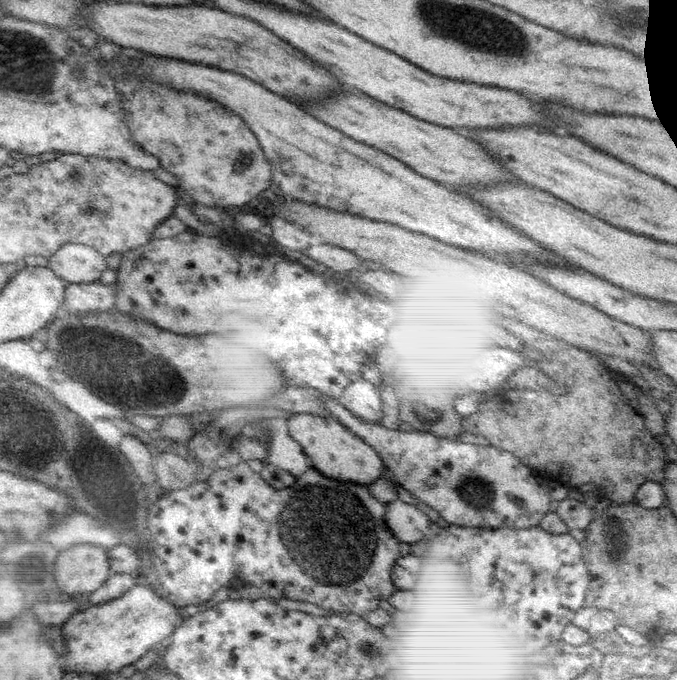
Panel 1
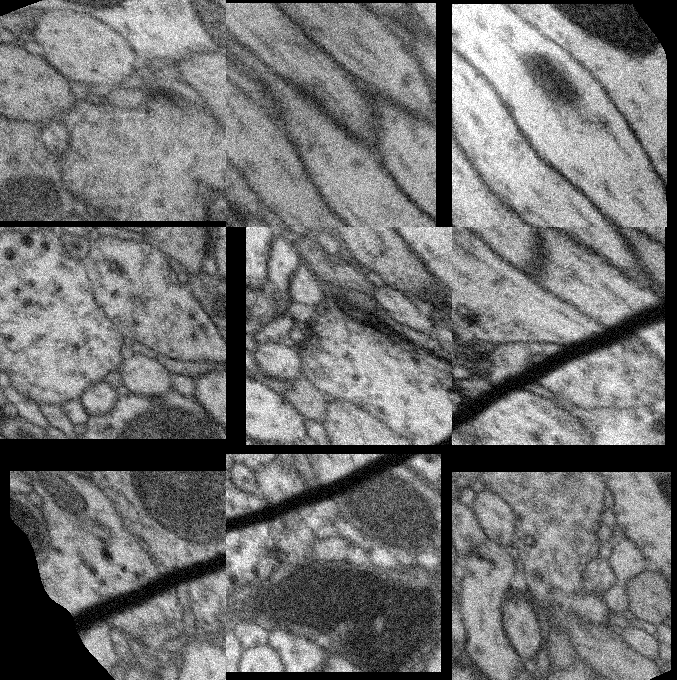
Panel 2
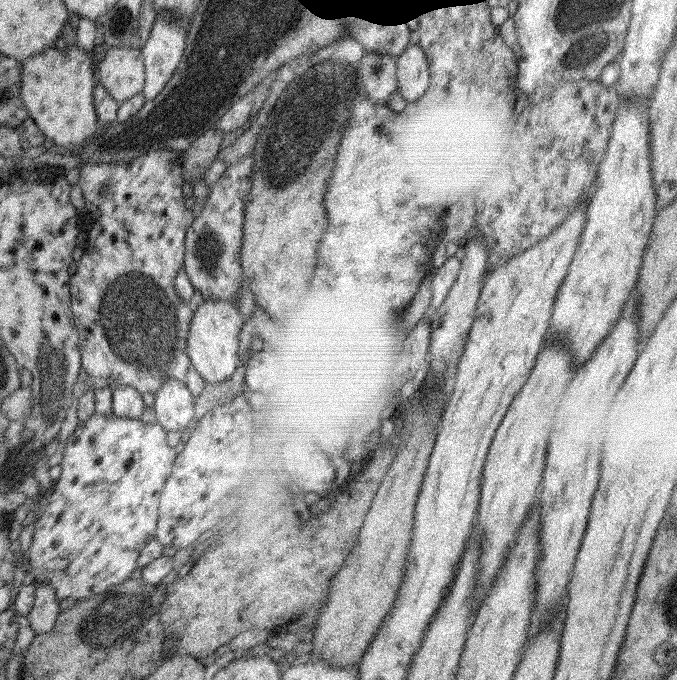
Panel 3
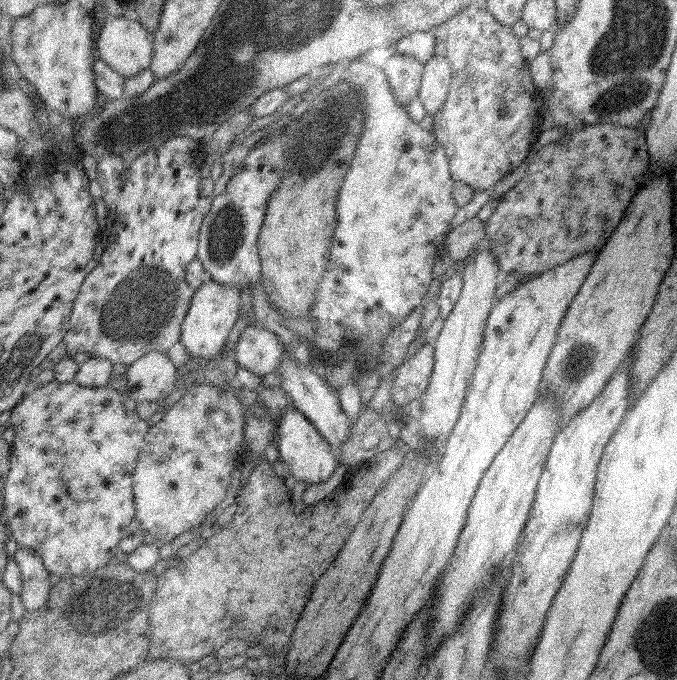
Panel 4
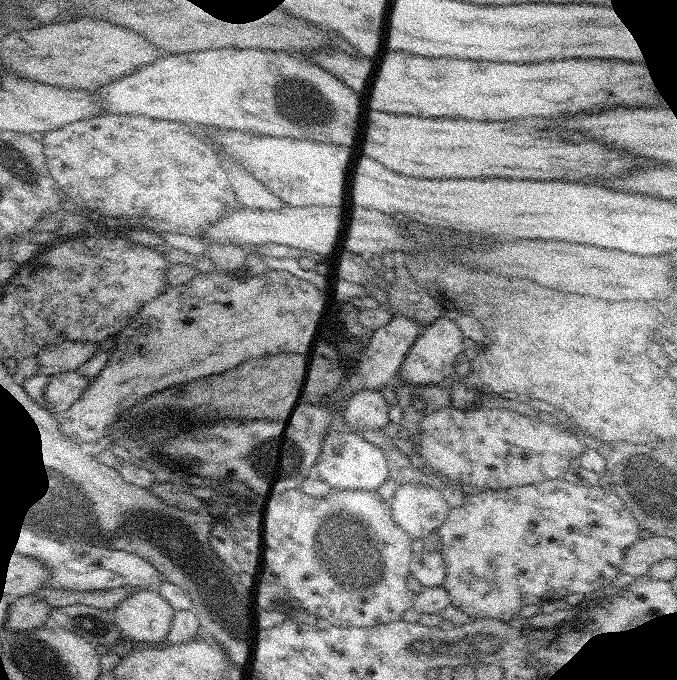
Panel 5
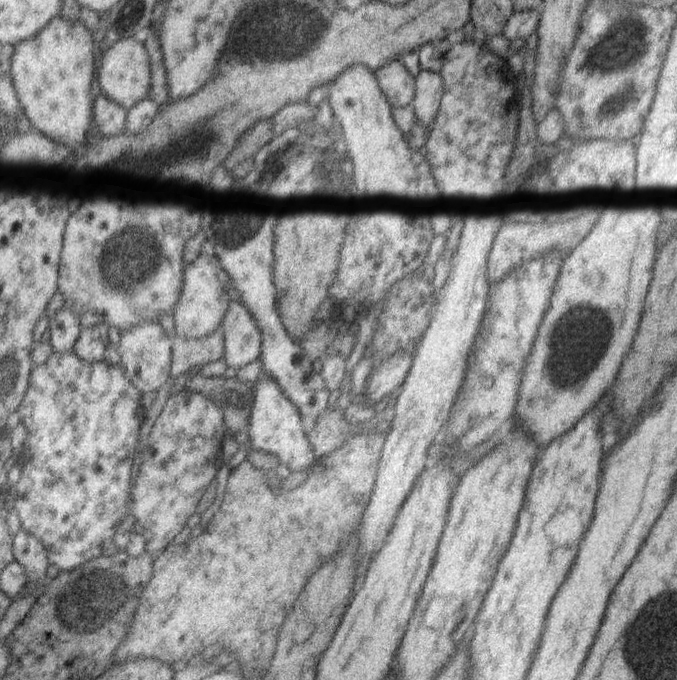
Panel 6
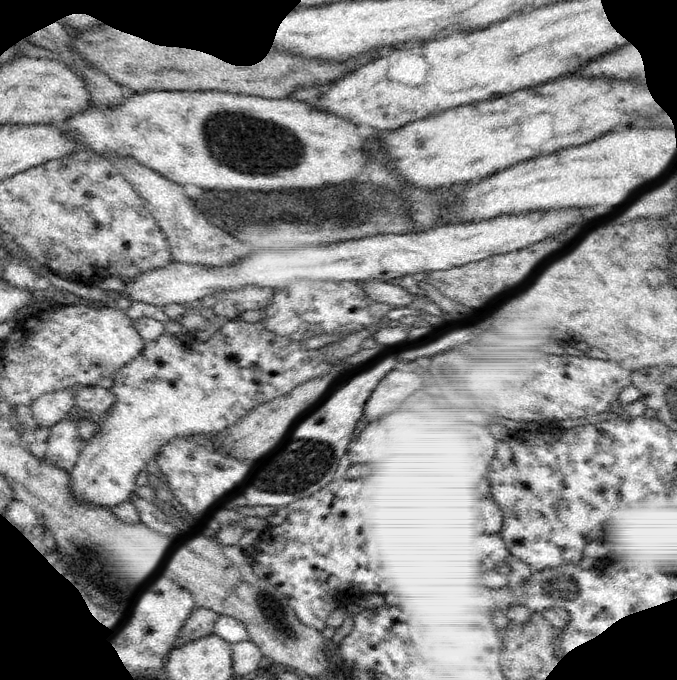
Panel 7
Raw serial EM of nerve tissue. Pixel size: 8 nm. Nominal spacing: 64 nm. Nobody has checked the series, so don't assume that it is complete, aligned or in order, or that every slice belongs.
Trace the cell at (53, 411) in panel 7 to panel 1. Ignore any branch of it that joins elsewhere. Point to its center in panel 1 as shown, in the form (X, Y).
(72, 263)

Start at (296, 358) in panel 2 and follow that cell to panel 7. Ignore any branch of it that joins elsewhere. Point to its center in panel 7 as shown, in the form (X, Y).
(388, 397)

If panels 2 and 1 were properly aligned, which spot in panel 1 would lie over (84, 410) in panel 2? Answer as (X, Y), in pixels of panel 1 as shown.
(397, 593)

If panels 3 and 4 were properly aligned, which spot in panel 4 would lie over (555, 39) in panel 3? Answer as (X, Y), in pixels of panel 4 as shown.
(588, 84)

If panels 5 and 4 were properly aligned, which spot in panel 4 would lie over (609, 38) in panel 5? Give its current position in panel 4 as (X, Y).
(549, 678)

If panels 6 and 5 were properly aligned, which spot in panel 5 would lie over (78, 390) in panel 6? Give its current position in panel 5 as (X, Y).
(472, 571)

